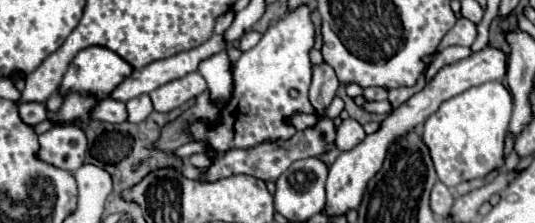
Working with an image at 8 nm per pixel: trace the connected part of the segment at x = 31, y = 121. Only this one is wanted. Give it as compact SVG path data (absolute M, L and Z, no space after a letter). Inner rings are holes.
M22 103L20 117L28 125L38 125L46 119L46 103Z

